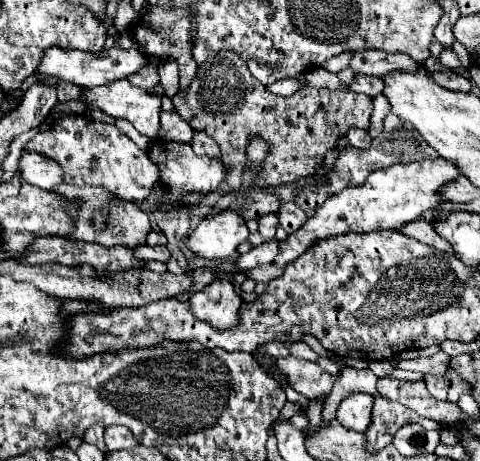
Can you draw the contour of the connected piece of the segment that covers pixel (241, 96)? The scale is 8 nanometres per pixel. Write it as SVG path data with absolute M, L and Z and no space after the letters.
M219 52L201 64L193 84L179 90L173 96L173 104L175 112L181 114L193 130L205 132L219 144L221 158L229 168L227 184L233 190L241 188L241 172L247 160L245 154L249 138L261 136L271 144L271 152L255 182L263 188L273 188L315 174L317 164L325 158L325 152L337 146L337 140L347 134L349 126L363 130L369 128L369 116L373 110L369 96L347 88L303 88L287 98L275 96L249 74L245 62L235 52Z

